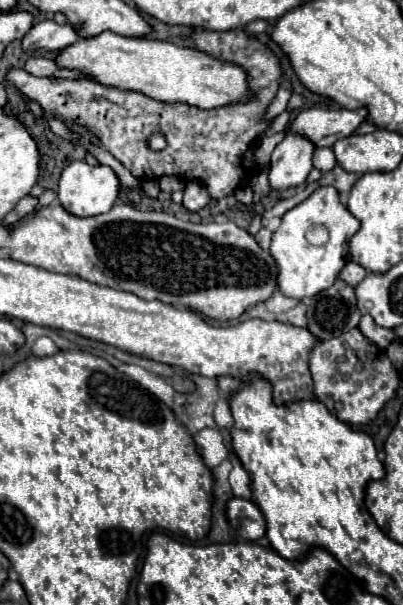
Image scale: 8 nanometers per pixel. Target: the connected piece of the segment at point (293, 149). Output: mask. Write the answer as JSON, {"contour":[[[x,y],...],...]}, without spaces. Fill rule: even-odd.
{"contour":[[[285,135],[285,139],[275,147],[271,157],[271,187],[287,189],[301,185],[313,169],[313,151],[315,145],[305,135]]]}

